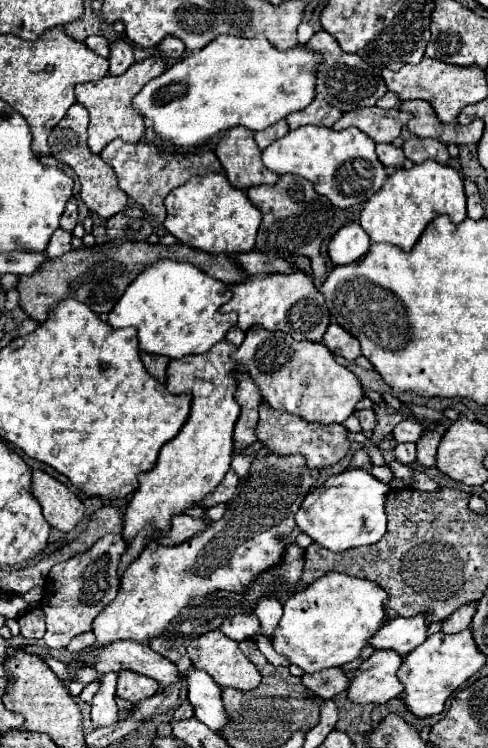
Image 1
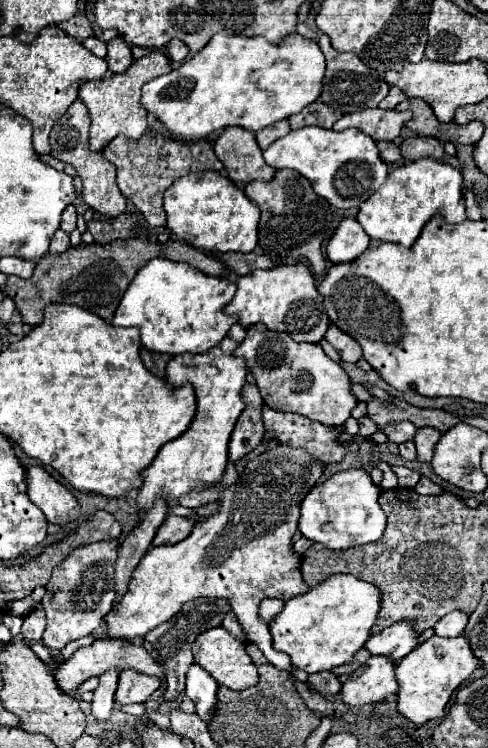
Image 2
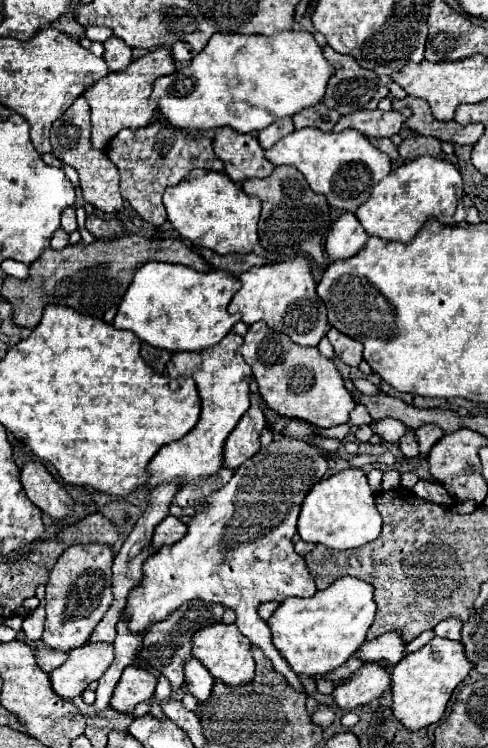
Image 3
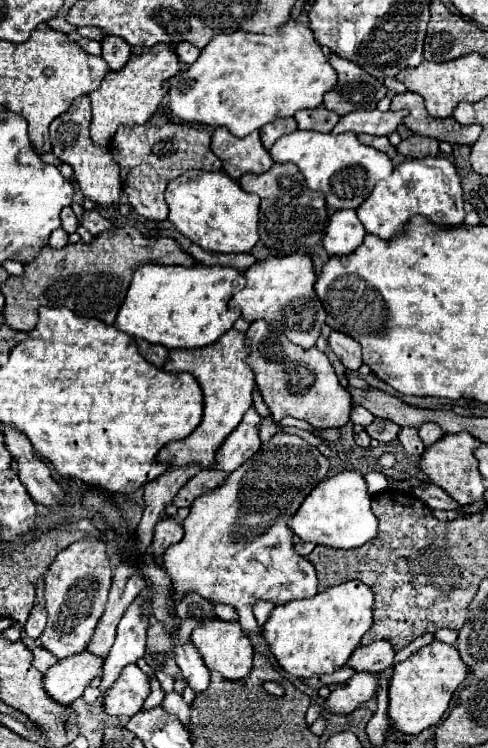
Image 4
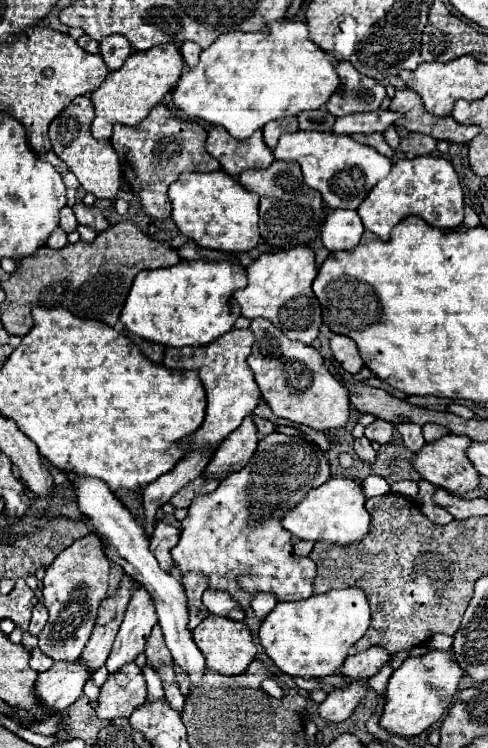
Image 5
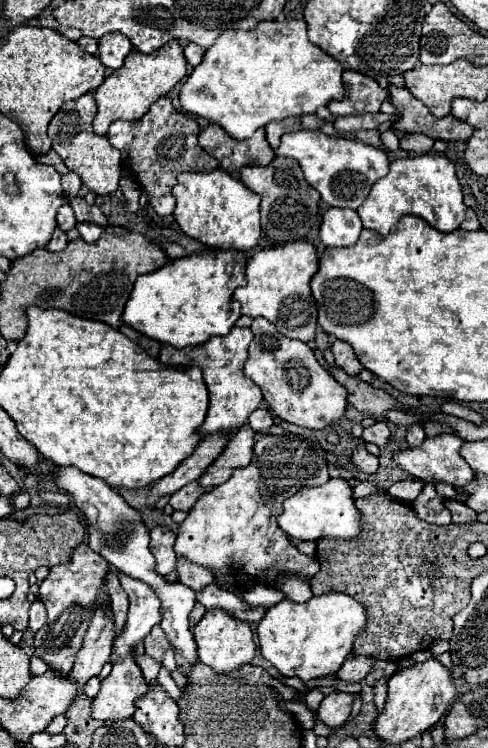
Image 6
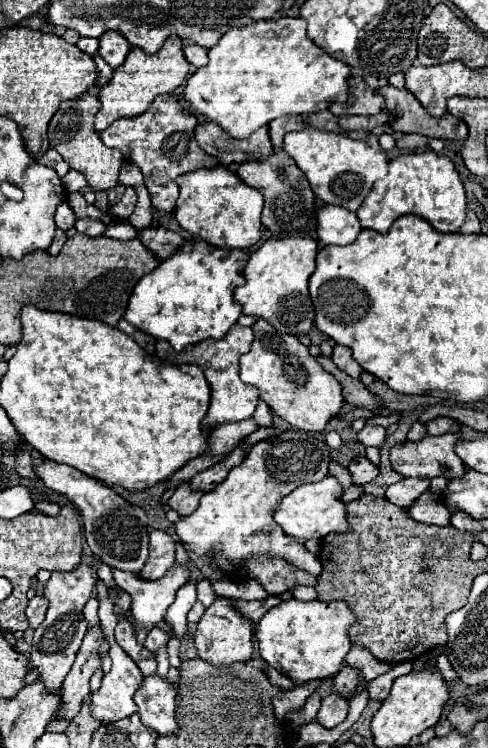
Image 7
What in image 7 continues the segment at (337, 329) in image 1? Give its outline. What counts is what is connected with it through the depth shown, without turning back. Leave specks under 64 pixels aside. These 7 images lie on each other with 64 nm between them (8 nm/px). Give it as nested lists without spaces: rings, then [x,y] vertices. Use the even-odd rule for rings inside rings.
[[[340,344],[334,346],[332,362],[334,362],[340,370],[344,370],[348,376],[352,376],[352,378],[358,378],[360,372],[362,372],[360,364],[358,364],[358,362],[354,360],[354,356],[352,356],[352,350],[346,348],[346,346],[340,346]]]

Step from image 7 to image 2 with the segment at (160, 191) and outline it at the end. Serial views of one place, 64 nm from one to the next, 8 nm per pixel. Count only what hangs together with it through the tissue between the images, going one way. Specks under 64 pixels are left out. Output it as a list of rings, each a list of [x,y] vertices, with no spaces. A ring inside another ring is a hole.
[[[146,132],[142,138],[138,140],[128,140],[126,136],[116,136],[104,150],[102,156],[112,162],[116,166],[118,172],[118,188],[120,192],[130,198],[138,210],[146,216],[146,220],[152,226],[164,226],[166,224],[166,212],[162,208],[162,196],[164,192],[182,176],[190,174],[192,170],[220,170],[222,164],[220,160],[214,156],[212,146],[210,146],[210,162],[206,162],[208,158],[194,154],[194,144],[178,144],[178,140],[172,140],[168,136],[156,134],[152,136],[150,132]]]

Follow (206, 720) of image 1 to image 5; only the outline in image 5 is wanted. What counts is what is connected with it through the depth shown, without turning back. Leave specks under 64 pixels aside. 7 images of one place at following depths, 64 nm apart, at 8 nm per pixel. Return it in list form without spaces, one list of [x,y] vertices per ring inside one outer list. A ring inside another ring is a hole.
[[[72,476],[72,480],[74,480],[76,496],[78,496],[78,508],[84,516],[90,518],[90,522],[94,524],[94,532],[102,536],[104,552],[108,554],[108,558],[120,564],[124,572],[128,572],[130,576],[136,576],[136,580],[140,580],[140,584],[150,592],[156,614],[158,614],[158,624],[164,632],[164,638],[166,638],[168,650],[174,656],[174,662],[186,672],[192,684],[200,684],[204,678],[206,664],[204,664],[204,656],[198,652],[192,640],[192,634],[186,630],[188,610],[186,610],[186,592],[182,584],[178,582],[176,576],[160,570],[158,560],[148,550],[148,538],[144,536],[144,528],[136,524],[132,514],[122,506],[122,502],[110,492],[110,488],[102,480],[78,478],[78,476]]]

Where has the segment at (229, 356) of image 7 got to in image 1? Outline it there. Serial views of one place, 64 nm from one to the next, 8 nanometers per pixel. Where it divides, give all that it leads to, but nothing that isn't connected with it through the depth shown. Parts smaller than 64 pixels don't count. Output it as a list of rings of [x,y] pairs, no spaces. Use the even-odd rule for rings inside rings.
[[[222,340],[206,354],[184,356],[180,360],[170,360],[166,370],[166,388],[172,394],[192,394],[190,416],[174,436],[172,442],[164,444],[158,456],[158,466],[150,472],[138,476],[140,486],[134,492],[126,514],[122,536],[126,542],[132,542],[146,526],[154,526],[150,532],[150,542],[158,542],[170,532],[170,522],[174,516],[182,514],[188,508],[200,506],[200,502],[214,492],[224,474],[230,470],[234,456],[234,424],[240,414],[240,406],[234,400],[236,380],[234,368],[236,362],[232,354],[236,346]]]

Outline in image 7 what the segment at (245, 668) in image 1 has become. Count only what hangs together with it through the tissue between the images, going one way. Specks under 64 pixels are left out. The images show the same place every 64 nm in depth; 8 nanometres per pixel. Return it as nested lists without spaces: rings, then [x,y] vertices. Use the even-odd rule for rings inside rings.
[[[220,598],[210,608],[206,608],[204,616],[198,622],[198,628],[194,632],[194,646],[198,650],[198,658],[212,666],[232,666],[236,662],[248,662],[254,652],[254,626],[250,620],[240,616],[234,606]]]

